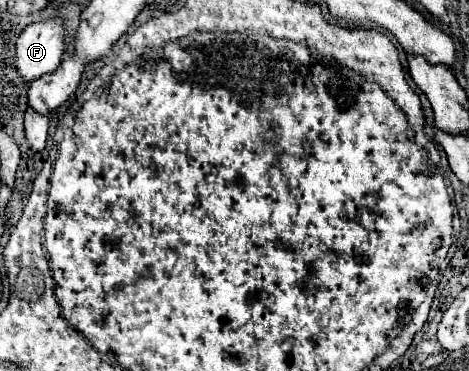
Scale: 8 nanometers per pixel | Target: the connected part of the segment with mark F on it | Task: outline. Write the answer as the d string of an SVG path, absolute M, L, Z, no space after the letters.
M62 19L28 25L16 41L16 71L24 81L52 73L64 55Z

